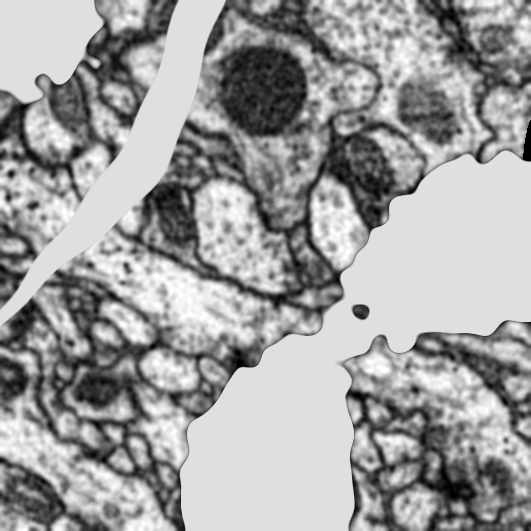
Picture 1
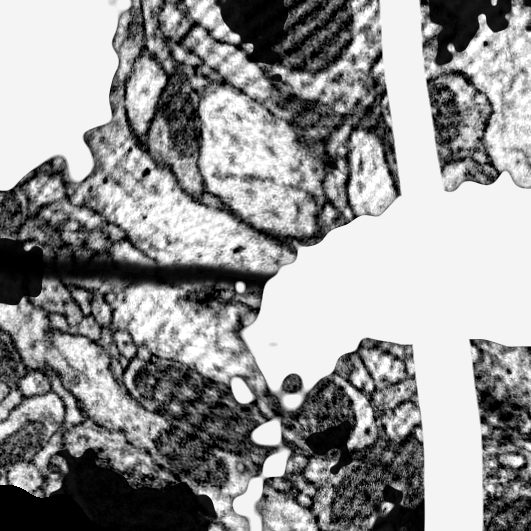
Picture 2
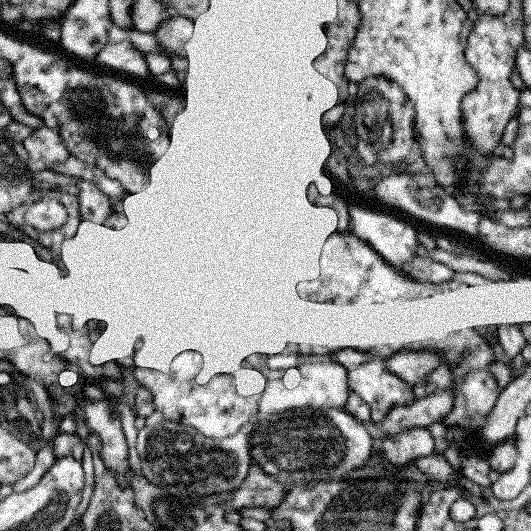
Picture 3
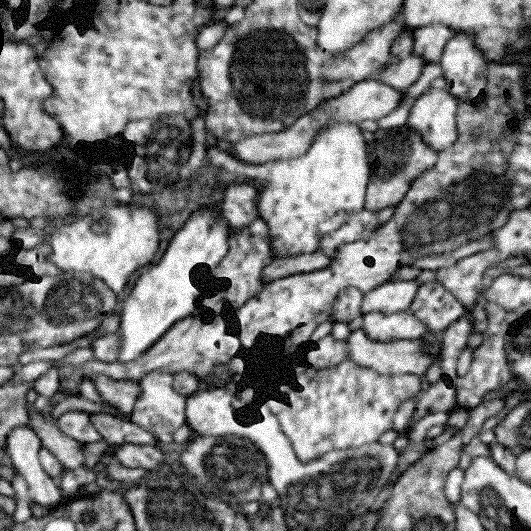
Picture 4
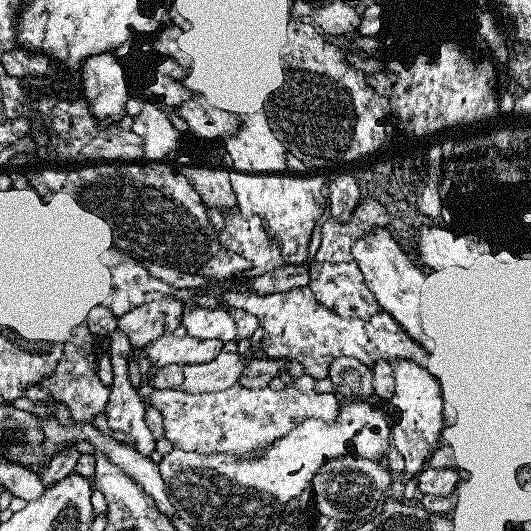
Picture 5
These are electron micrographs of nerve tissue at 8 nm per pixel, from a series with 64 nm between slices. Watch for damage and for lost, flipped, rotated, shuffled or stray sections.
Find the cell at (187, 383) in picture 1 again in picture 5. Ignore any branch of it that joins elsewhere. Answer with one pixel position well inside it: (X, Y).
(166, 351)

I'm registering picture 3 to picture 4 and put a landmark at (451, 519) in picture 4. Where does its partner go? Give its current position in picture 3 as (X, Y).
(89, 513)

